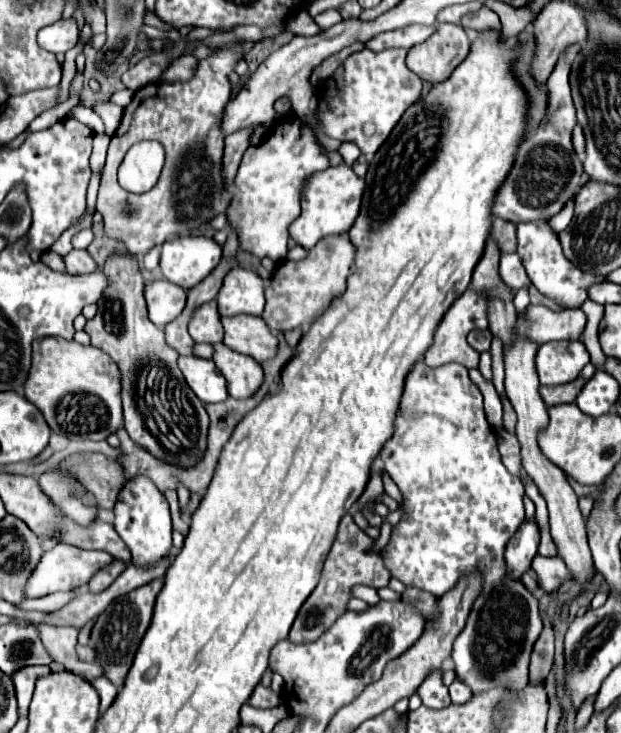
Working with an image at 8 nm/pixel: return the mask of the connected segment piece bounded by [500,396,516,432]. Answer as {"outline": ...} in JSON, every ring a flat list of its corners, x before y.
{"outline":[[500,396,502,398,502,404,504,404,504,428,514,432,514,424,516,424,516,414,514,414,514,408,510,406,508,398,506,396]]}

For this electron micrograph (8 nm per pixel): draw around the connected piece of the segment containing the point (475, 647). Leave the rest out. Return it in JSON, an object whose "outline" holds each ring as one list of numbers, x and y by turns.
{"outline":[[418,360,414,370,408,372,404,382,402,402,394,420,394,434,382,446,380,458,386,472,402,492,402,520,392,526,390,542,382,550,384,566,390,576,428,590,436,598,446,594,458,578,476,568,484,574,484,590,476,598,464,630,454,640,452,660,456,664,456,676,466,682,472,692,480,692,494,686,506,686,510,690,522,690,528,684,528,662,534,642,542,632,542,620,538,616,538,600,524,588,520,580,506,576,504,548,506,542,524,522,524,486,520,478,514,478,500,462,496,434,486,420,482,394,468,378,468,368,462,364,446,364,430,368,424,360]]}

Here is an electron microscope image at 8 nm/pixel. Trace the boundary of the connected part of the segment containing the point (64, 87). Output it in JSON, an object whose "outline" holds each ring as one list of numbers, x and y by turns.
{"outline":[[79,40,78,44,71,50,65,53,65,59,62,63,62,78,60,82,60,97,59,102,63,103,69,98,69,87,73,78,76,75,76,58,83,51,86,44]]}

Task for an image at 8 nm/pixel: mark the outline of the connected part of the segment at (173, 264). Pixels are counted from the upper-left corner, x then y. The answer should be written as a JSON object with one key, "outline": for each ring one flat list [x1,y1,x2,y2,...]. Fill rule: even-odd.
{"outline":[[180,236,174,240,168,240,162,244,162,254,160,254,160,270,164,278,172,284,182,286,184,290,200,284,220,262,222,258,222,248,206,236]]}

